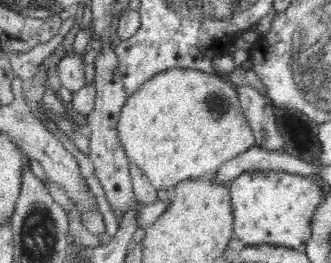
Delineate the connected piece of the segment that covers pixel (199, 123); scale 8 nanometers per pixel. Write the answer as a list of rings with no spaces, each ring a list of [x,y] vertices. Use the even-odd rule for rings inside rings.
[[[176,68],[167,70],[162,73],[157,73],[154,77],[151,77],[146,83],[141,85],[141,88],[127,97],[125,105],[119,114],[119,125],[117,125],[117,130],[119,130],[119,142],[124,149],[126,158],[128,161],[137,165],[147,177],[148,180],[154,185],[155,190],[168,190],[172,191],[175,186],[179,184],[179,181],[184,181],[187,179],[197,179],[197,177],[204,177],[213,175],[219,171],[219,168],[228,161],[235,159],[240,153],[247,151],[249,148],[255,146],[255,137],[253,136],[251,127],[245,118],[243,108],[241,108],[241,103],[237,94],[236,89],[231,83],[224,79],[219,74],[213,73],[203,73],[199,70],[193,69],[182,69]]]

